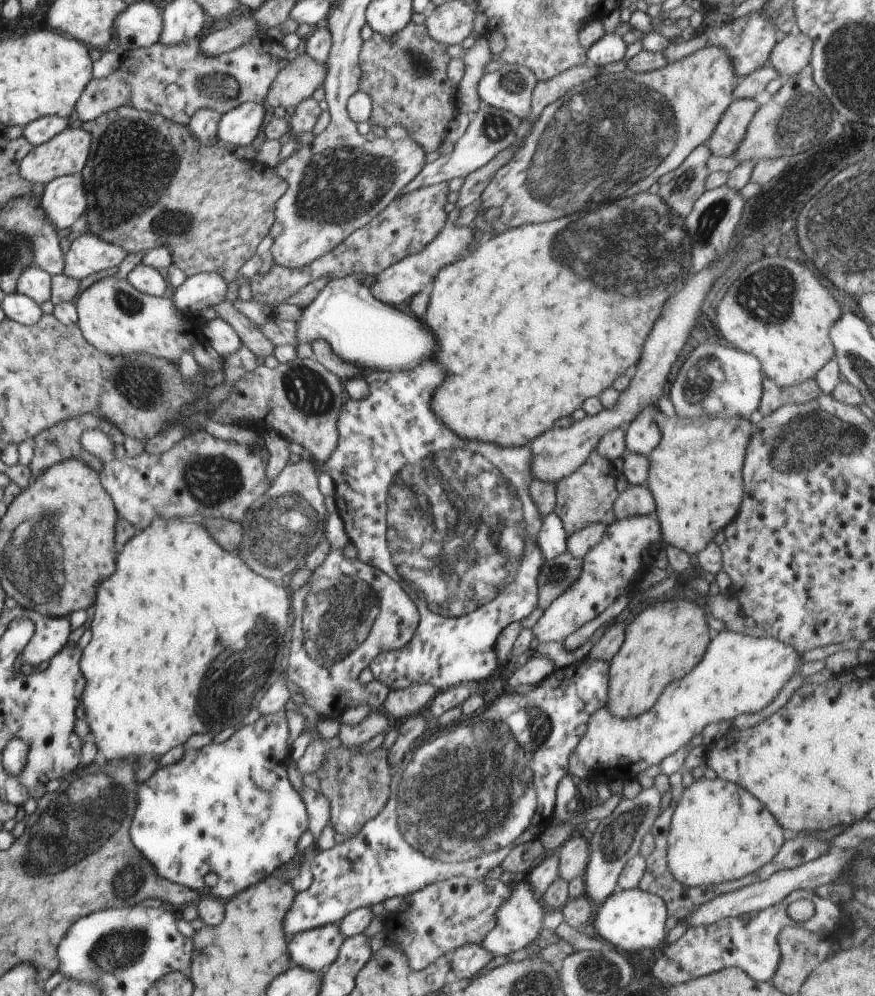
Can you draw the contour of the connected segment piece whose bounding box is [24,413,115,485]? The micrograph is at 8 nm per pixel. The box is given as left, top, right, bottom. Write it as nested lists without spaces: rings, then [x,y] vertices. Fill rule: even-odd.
[[[87,413],[87,414],[77,415],[76,417],[71,418],[71,419],[65,419],[64,421],[61,421],[58,425],[55,425],[54,427],[52,427],[49,430],[46,430],[45,432],[41,433],[39,436],[36,436],[36,438],[34,438],[34,442],[36,442],[36,444],[37,444],[37,448],[36,448],[37,454],[44,454],[44,456],[38,456],[39,461],[32,460],[29,467],[32,470],[33,476],[31,477],[31,481],[27,481],[27,479],[24,479],[24,484],[29,485],[30,482],[33,482],[34,480],[36,480],[36,475],[42,473],[43,471],[46,471],[46,468],[50,468],[50,466],[52,466],[52,464],[57,464],[56,463],[56,454],[60,454],[60,456],[66,456],[66,459],[68,459],[68,456],[74,456],[74,458],[76,458],[76,459],[81,459],[84,463],[87,463],[93,470],[96,470],[98,473],[100,473],[102,471],[102,468],[103,468],[103,461],[100,458],[97,458],[96,456],[93,456],[91,453],[88,453],[82,447],[82,444],[80,443],[80,438],[84,435],[84,432],[86,431],[86,428],[94,429],[94,428],[99,428],[100,426],[115,426],[115,425],[114,424],[108,424],[108,422],[106,422],[106,420],[104,420],[103,417],[98,418],[98,416],[94,416],[94,413],[93,414]]]

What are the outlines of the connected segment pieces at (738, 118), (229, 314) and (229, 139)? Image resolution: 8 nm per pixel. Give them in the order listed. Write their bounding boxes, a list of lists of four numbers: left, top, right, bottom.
[[706,98,760,157],[213,302,275,358],[216,102,271,147]]

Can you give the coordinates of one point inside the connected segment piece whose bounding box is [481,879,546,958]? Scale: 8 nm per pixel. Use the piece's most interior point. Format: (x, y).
(519, 920)

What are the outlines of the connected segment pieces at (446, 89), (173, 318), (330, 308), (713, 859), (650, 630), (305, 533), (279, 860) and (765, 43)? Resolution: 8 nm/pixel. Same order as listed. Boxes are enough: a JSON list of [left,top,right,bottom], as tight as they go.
[[359,22,458,153],[76,276,201,362],[297,273,436,373],[667,777,784,887],[606,598,712,718],[237,455,328,586],[130,712,309,899],[662,7,779,78]]

